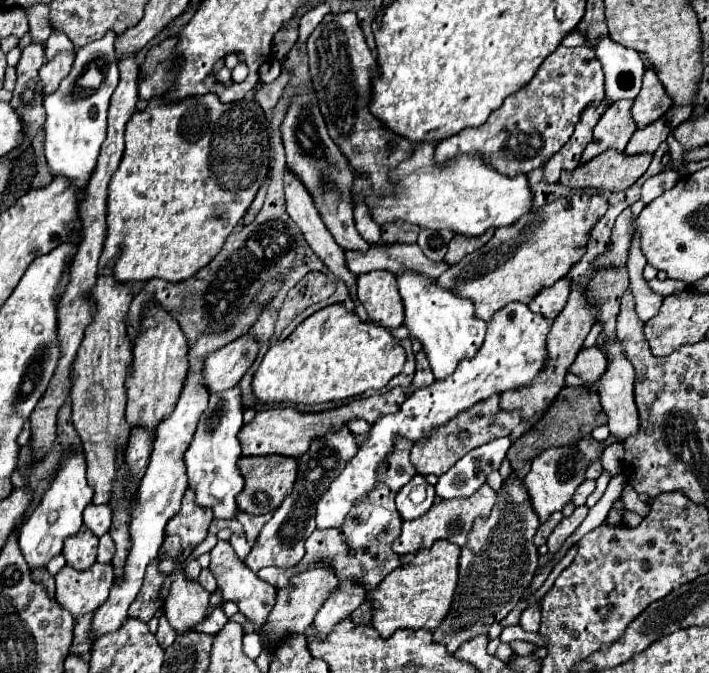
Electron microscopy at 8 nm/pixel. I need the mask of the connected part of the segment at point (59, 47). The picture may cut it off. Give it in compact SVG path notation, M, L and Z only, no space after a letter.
M52 31L52 35L48 37L48 41L44 43L44 55L46 59L54 59L58 53L62 51L74 51L74 45L72 41L64 35L64 33L58 33L58 31Z

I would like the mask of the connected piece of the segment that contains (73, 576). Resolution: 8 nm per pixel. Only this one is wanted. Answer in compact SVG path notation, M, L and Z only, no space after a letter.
M94 563L86 571L76 571L66 565L56 575L56 601L58 601L58 605L62 605L62 609L70 611L72 617L92 613L106 601L108 591L110 591L110 581L114 581L114 569L110 563Z

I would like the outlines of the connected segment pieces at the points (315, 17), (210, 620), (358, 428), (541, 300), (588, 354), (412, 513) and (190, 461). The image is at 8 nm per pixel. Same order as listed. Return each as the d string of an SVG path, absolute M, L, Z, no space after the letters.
M328 3L320 5L320 7L314 7L314 9L310 9L308 13L304 13L304 15L300 17L300 25L298 25L298 41L296 41L298 45L306 43L306 39L310 37L310 33L316 29L316 25L322 21L322 17L324 17L326 13L330 13L330 5L328 5Z
M218 607L202 623L194 626L194 630L200 633L216 634L229 621L223 609Z
M354 419L354 421L352 421L352 425L348 425L348 427L350 427L350 431L352 431L354 435L364 437L364 439L368 439L368 437L370 437L370 433L372 433L372 425L370 425L370 423L366 423L366 421L358 421L358 419Z
M558 279L554 285L540 289L538 295L528 303L528 307L534 313L556 319L558 313L564 309L564 305L568 301L568 295L570 295L570 281L568 279Z
M588 347L588 349L580 349L576 361L572 363L570 371L578 377L582 377L582 381L592 387L606 371L606 355L598 349L598 347Z
M416 475L396 495L396 507L402 519L418 519L434 505L434 486L427 483L422 475Z
M232 387L228 391L210 395L206 411L200 415L196 433L190 447L184 451L188 489L196 493L196 503L204 509L212 509L216 519L234 519L238 513L236 497L244 489L244 477L238 469L238 459L242 455L238 433L242 429L242 403L240 389Z

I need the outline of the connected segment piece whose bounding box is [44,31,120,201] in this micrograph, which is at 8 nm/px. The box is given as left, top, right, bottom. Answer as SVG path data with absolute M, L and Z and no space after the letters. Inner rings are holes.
M106 31L102 39L92 41L76 51L76 59L72 65L70 75L60 83L58 91L44 97L44 111L46 111L46 123L44 123L44 151L48 159L48 167L52 175L64 175L74 185L80 185L78 201L82 201L82 193L86 187L86 181L90 179L96 157L100 153L100 145L106 139L106 113L110 105L110 97L118 85L118 55L114 49L116 33ZM88 65L96 65L102 73L102 83L98 89L84 89L78 85L78 77L88 69Z

